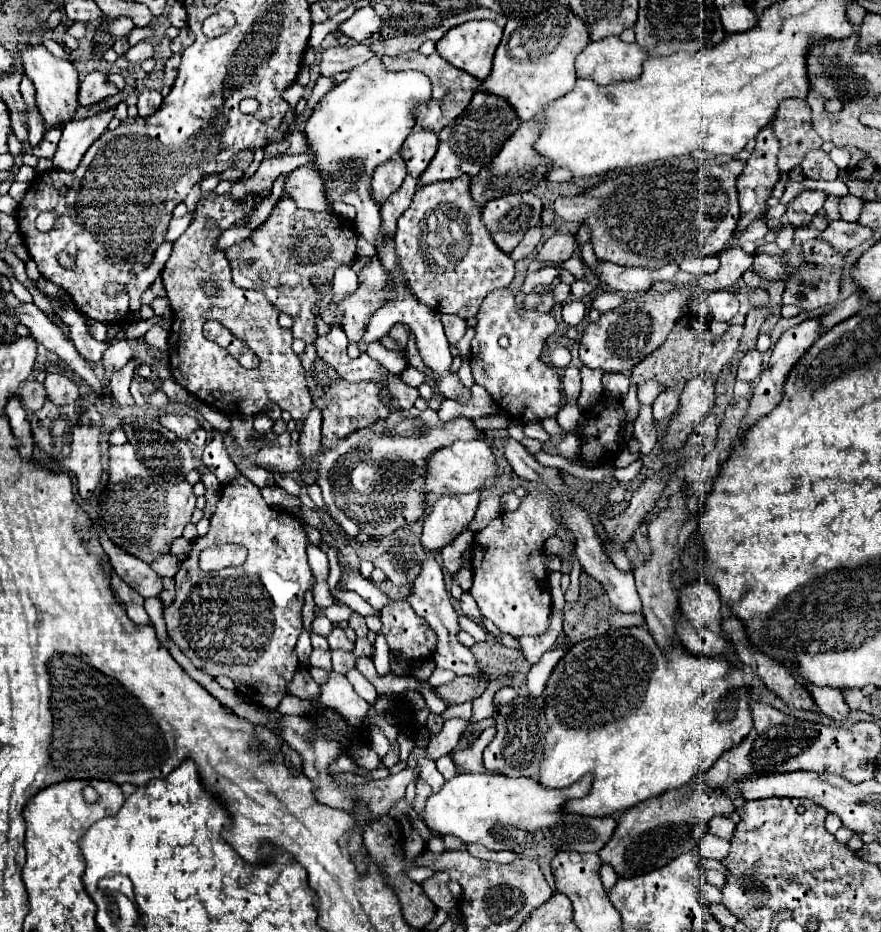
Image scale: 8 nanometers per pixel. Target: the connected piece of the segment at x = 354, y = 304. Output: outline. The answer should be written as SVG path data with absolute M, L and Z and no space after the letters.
M372 256L372 262L360 270L360 286L354 294L346 296L340 302L340 310L344 314L340 326L346 332L350 342L358 342L370 316L390 298L388 294L388 278L378 264L378 258Z

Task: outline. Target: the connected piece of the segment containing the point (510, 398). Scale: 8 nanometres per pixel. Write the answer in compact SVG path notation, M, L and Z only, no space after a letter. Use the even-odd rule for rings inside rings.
M496 288L492 290L480 310L476 322L476 336L472 340L472 374L474 382L482 384L494 402L510 416L516 418L514 422L528 422L528 420L544 420L552 418L560 410L560 390L562 382L556 370L540 360L542 346L550 334L554 334L558 322L552 312L538 312L530 310L524 304L518 304L512 288ZM506 334L510 338L510 346L502 348L498 338Z

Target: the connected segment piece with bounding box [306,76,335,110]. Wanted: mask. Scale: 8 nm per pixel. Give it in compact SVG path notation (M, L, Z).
M321 76L315 83L312 89L311 96L307 99L307 110L312 110L318 104L318 102L323 98L323 96L332 90L335 84L330 77Z

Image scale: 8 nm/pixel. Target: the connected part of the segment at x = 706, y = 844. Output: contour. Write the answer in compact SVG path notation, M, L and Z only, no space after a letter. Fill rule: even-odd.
M706 832L704 838L700 840L700 846L702 846L702 856L704 856L704 858L722 860L722 858L726 858L726 854L728 854L730 842L724 840L724 838L718 838L718 836L710 834L710 832Z

